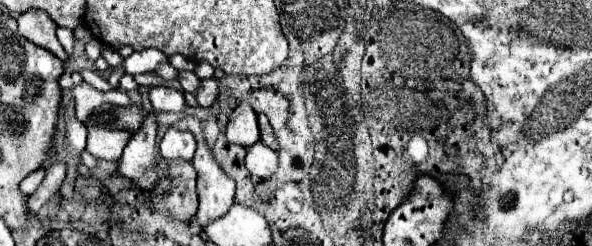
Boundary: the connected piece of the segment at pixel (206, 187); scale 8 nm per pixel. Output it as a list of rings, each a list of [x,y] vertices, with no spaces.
[[[185,116],[183,120],[179,120],[175,124],[179,130],[189,130],[195,140],[197,140],[197,152],[193,156],[193,166],[197,170],[197,196],[199,196],[199,210],[197,210],[197,224],[205,226],[209,220],[215,220],[219,216],[225,216],[225,212],[231,208],[233,198],[235,198],[235,182],[221,170],[221,166],[217,164],[213,150],[207,146],[205,138],[203,138],[203,130],[201,130],[201,120],[195,116]]]

